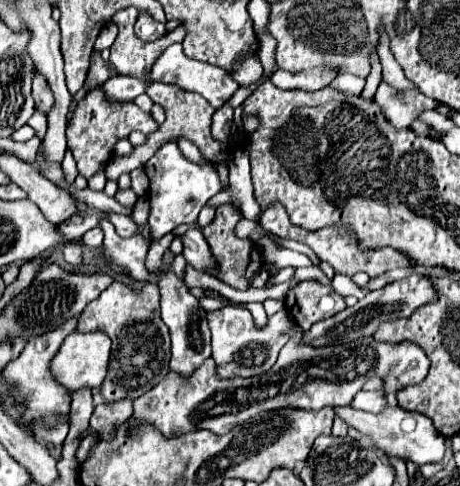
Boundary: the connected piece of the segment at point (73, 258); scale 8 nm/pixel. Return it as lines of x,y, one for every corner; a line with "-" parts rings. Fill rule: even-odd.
70,244
70,246
66,246
66,248
62,250
62,254
64,254
64,258
66,258
66,262
68,262
70,266
80,266
80,262
82,262
82,248

